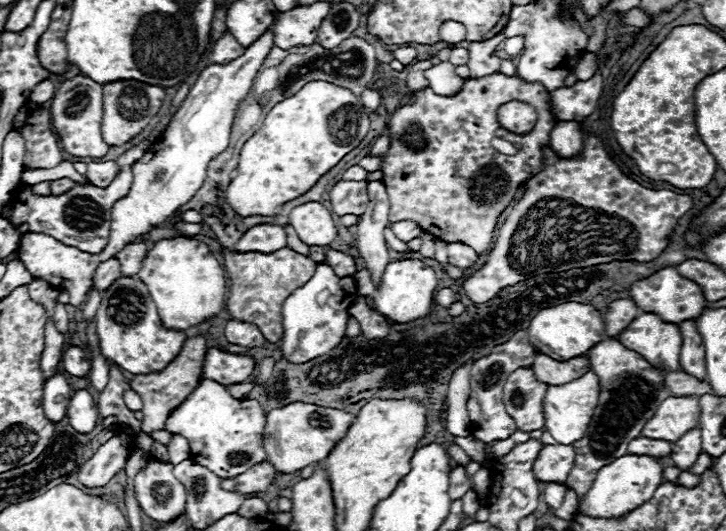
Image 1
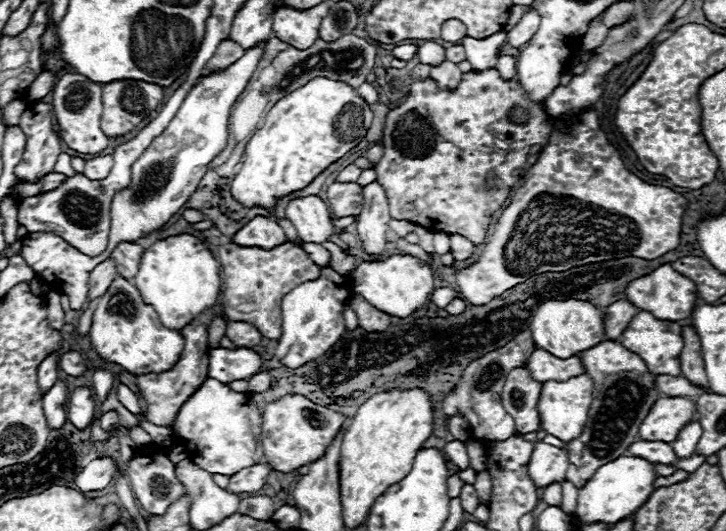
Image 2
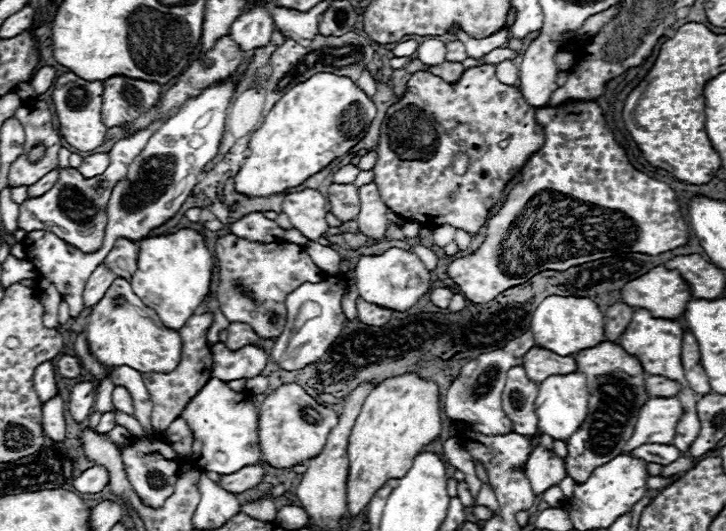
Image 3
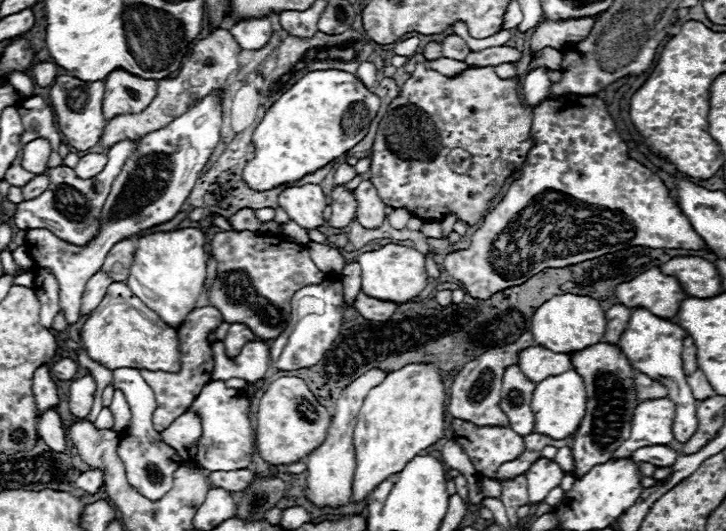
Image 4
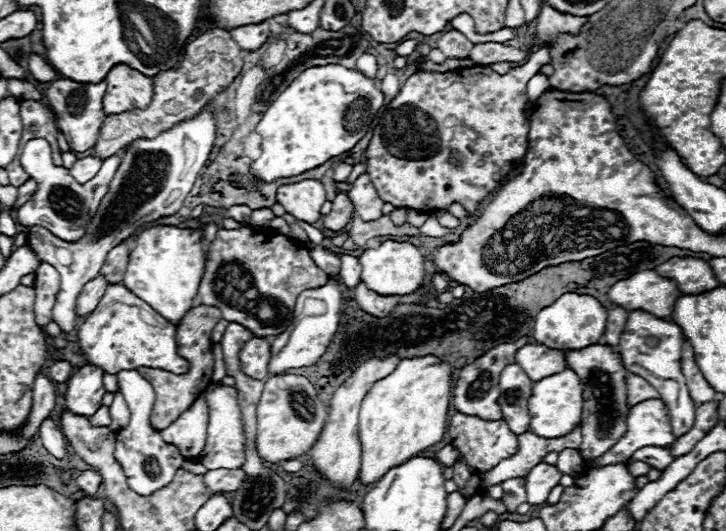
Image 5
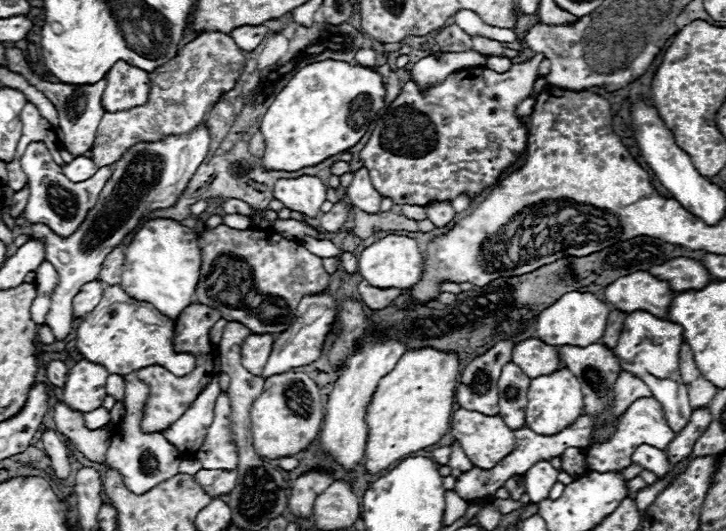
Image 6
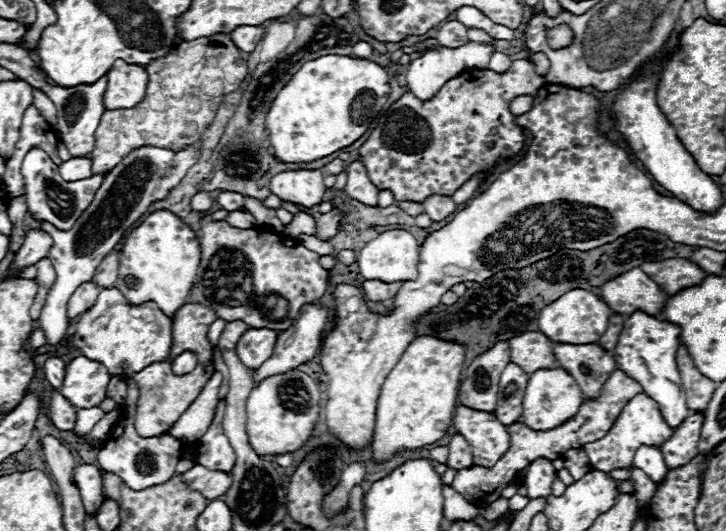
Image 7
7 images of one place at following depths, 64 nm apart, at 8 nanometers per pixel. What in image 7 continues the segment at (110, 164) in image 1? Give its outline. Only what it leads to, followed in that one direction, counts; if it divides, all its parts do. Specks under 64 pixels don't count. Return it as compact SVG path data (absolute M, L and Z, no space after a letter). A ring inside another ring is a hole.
M76 156L58 166L60 176L64 180L82 180L92 176L92 160L86 156Z

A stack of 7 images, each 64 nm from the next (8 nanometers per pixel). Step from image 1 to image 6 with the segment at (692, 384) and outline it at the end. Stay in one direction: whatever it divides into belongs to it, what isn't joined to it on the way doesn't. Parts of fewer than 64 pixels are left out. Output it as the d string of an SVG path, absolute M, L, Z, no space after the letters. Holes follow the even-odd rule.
M622 372L614 384L614 402L610 406L610 414L618 418L634 400L644 398L644 396L650 396L648 386L640 378L628 372Z

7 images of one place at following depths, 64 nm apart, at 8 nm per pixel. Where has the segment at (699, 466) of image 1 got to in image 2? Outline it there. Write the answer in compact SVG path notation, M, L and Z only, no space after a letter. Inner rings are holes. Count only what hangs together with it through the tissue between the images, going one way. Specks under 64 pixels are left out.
M694 454L694 456L686 458L686 460L676 460L672 466L678 468L678 470L684 470L684 472L694 472L704 460L706 460L704 456L696 456L696 454Z

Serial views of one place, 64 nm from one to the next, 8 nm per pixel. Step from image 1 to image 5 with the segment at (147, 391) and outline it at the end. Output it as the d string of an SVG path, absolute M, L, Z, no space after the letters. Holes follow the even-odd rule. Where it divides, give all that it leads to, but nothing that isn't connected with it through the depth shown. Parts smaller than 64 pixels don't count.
M194 306L190 308L182 320L176 326L176 344L178 344L178 354L184 356L190 362L190 370L186 374L174 376L166 370L158 370L158 368L138 368L140 376L144 376L154 392L156 392L156 402L150 414L150 426L154 430L164 430L168 428L182 412L186 412L192 402L208 388L208 384L212 382L212 366L214 366L214 356L212 356L212 342L210 342L210 332L216 326L216 322L222 318L220 310L214 306Z

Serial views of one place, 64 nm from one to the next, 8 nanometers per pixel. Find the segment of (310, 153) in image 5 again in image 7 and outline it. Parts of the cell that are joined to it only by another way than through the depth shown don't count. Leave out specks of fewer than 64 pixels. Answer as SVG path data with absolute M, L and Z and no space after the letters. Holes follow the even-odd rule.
M320 56L318 60L306 62L292 80L278 92L276 100L270 106L266 116L266 128L270 134L270 144L274 148L274 156L282 162L312 162L322 156L328 156L340 148L356 142L372 124L386 100L390 96L390 82L386 70L366 58L350 58L350 56Z

